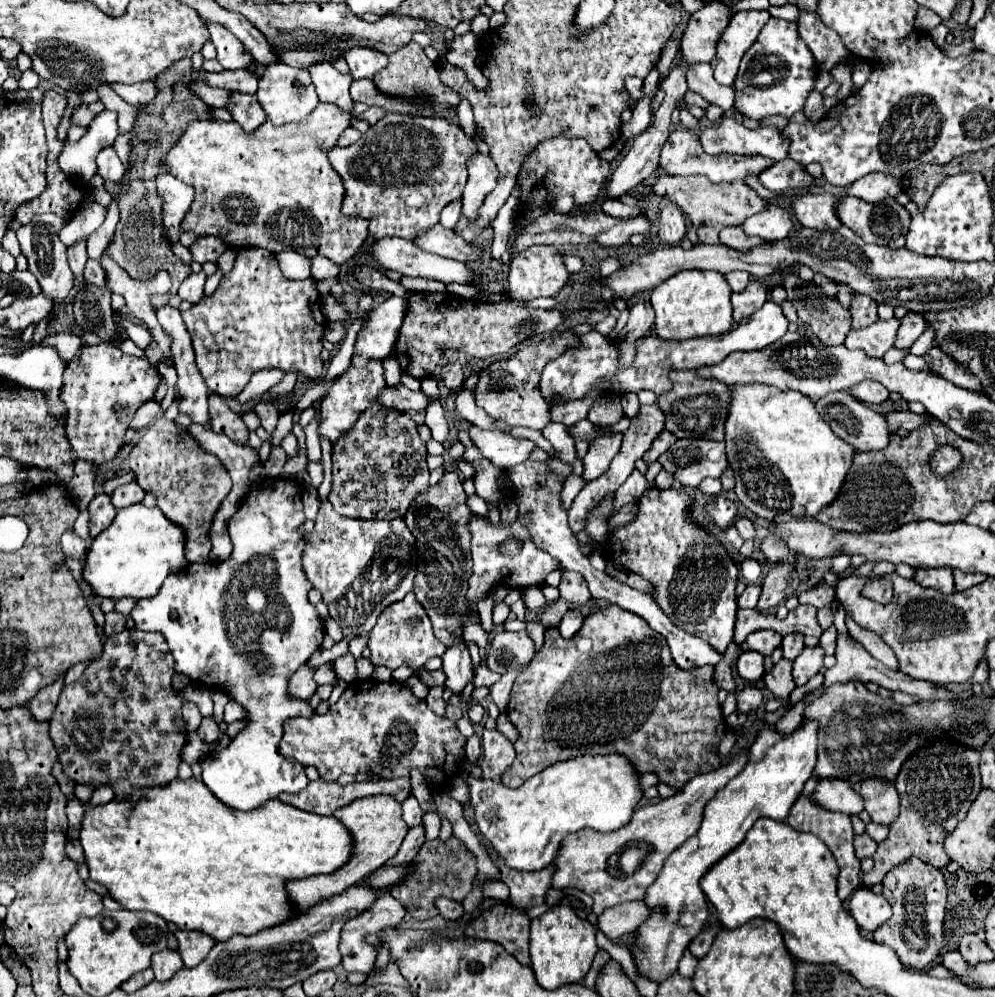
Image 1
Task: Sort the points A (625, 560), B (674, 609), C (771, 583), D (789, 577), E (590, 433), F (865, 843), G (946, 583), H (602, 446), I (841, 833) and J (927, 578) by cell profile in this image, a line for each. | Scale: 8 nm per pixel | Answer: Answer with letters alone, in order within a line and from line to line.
A B
C D
E
F
G J
H
I

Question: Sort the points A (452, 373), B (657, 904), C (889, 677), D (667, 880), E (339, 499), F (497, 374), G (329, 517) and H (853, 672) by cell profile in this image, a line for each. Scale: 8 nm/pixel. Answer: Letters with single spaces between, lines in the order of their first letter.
A
B D
C H
E
F
G

